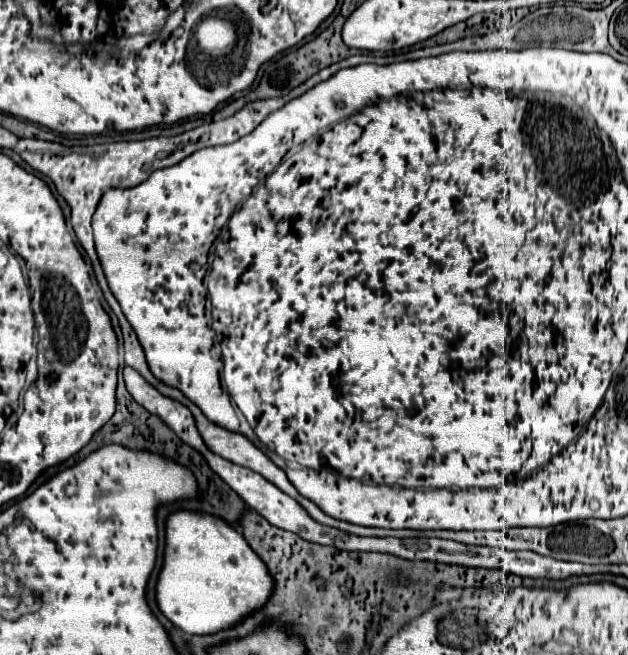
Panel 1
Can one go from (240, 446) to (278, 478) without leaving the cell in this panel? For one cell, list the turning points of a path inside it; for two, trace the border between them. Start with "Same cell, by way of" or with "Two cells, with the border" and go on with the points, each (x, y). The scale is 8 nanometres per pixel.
Same cell, by way of (262, 461)

